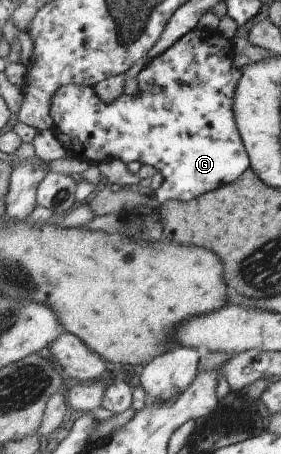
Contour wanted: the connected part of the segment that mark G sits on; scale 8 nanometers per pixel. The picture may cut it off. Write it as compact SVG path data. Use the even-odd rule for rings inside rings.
M196 28L187 33L182 39L179 39L173 46L168 48L168 51L155 57L152 61L148 61L139 72L137 78L137 93L135 95L123 95L118 98L113 104L107 104L100 99L95 88L90 86L77 86L72 84L61 87L54 95L52 107L50 107L50 117L52 117L52 124L58 139L65 145L66 149L70 151L72 157L76 159L85 160L89 163L101 164L104 162L111 162L112 160L120 160L124 163L129 161L138 161L141 164L148 164L153 166L156 170L161 172L164 177L160 190L155 192L153 208L161 210L161 207L166 203L174 200L181 202L189 202L196 199L198 196L204 195L208 192L220 189L226 184L235 182L246 170L251 167L251 159L249 158L249 151L245 146L241 133L236 125L235 115L235 91L237 90L240 78L243 77L244 67L234 67L235 41L233 38L226 38L218 29L215 30L206 28Z

